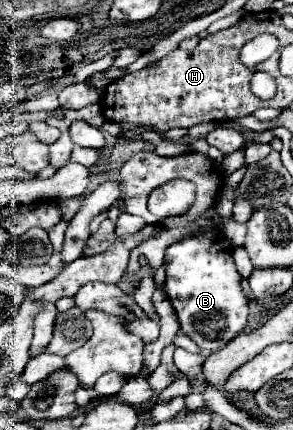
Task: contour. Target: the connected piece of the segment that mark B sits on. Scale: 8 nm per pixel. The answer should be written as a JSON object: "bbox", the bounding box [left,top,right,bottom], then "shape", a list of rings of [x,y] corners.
{"bbox":[165,231,249,351],"shape":[[[193,231],[181,241],[175,241],[165,251],[167,281],[165,293],[169,295],[181,329],[201,347],[219,351],[235,339],[247,325],[249,297],[241,289],[241,275],[235,269],[233,245],[221,231]]]}

